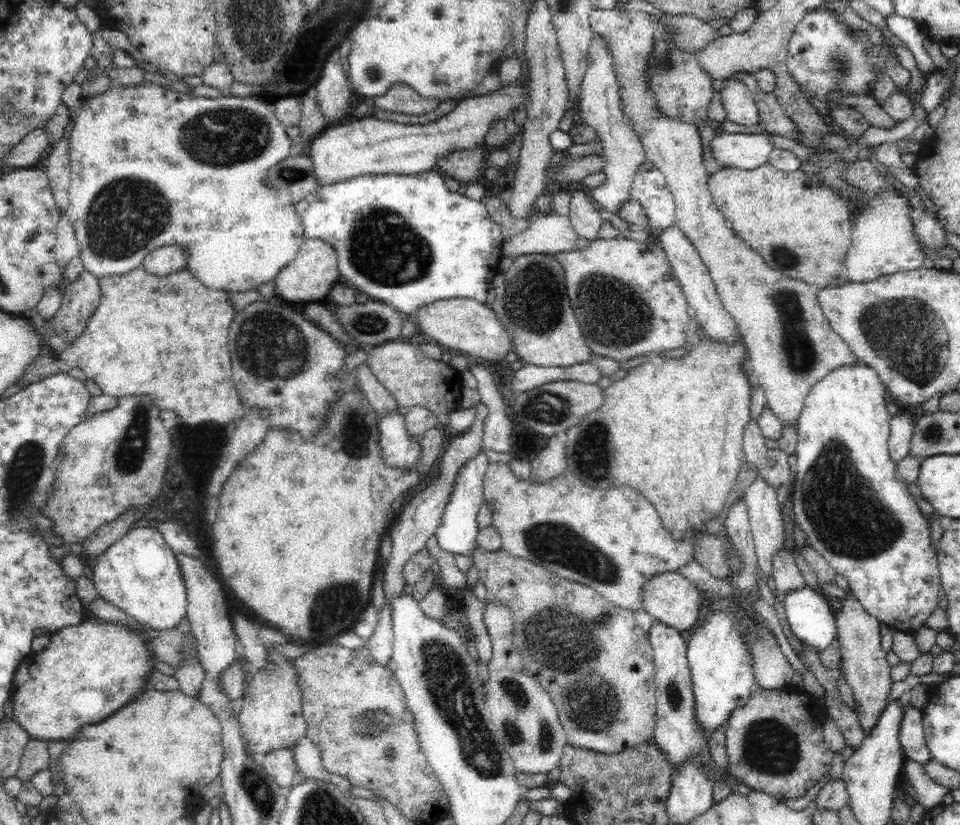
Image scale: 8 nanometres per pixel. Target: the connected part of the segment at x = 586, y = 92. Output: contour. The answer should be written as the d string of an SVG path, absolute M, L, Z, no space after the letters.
M594 34L589 46L587 69L582 78L582 84L580 84L581 90L577 110L580 113L581 120L596 131L603 144L602 157L606 159L606 166L602 168L602 171L606 173L606 180L598 188L587 190L588 195L596 202L598 207L617 214L619 206L624 201L632 200L629 190L633 176L636 174L637 168L646 160L646 156L641 140L625 120L624 113L619 105L620 87L618 87L618 79L614 74L611 60L612 57L604 41L601 40L600 36Z

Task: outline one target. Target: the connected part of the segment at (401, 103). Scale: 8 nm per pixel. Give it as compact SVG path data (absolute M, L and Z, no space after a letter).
M392 84L384 96L372 97L374 109L399 112L402 114L426 114L434 110L439 102L438 99L423 98L418 92L406 84Z

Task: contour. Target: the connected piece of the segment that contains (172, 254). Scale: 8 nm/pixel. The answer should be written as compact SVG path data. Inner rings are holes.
M162 246L150 254L147 254L143 260L143 267L146 272L154 276L168 276L172 272L178 272L185 268L187 254L179 246Z

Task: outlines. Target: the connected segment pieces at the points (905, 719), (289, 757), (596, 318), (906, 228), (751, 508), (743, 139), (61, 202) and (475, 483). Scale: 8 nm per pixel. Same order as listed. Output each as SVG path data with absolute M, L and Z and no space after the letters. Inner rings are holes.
M908 702L902 715L899 743L906 760L924 764L932 759L926 744L923 714Z
M279 748L268 752L267 755L261 757L260 761L263 770L275 780L276 784L280 785L280 788L291 786L292 778L298 771L292 748Z
M616 237L610 240L594 239L590 246L567 253L550 254L564 267L564 278L568 298L576 312L578 324L582 328L584 341L591 354L610 357L621 363L640 354L650 352L671 352L674 348L685 346L686 331L690 328L688 303L682 294L682 287L674 275L667 254L656 238L650 241L636 241Z
M897 189L876 191L876 194L869 200L865 200L861 209L854 214L851 228L851 243L845 256L844 273L850 282L868 282L876 280L880 276L894 274L900 271L911 271L922 267L924 251L920 247L920 241L915 232L914 224L910 219L910 202L902 196Z
M757 477L757 480L750 484L748 491L745 493L744 503L746 504L751 533L755 546L755 555L758 558L760 572L766 577L773 576L772 560L776 552L784 550L786 537L782 521L782 509L777 500L776 489L764 481L764 477Z
M767 131L759 133L721 133L711 140L711 153L721 168L754 170L769 162L773 149L771 135Z
M68 123L64 136L54 144L51 153L46 158L44 168L49 178L49 185L55 198L59 213L67 214L69 206L69 186L70 186L70 159L69 144L67 143L67 134L71 124Z
M480 449L472 460L466 462L463 471L456 475L450 502L442 513L440 524L435 532L438 546L452 555L458 553L472 558L478 548L477 536L481 529L477 523L477 514L484 504L483 478L489 464L485 452Z

